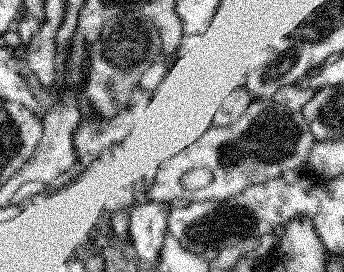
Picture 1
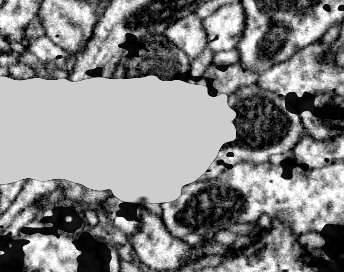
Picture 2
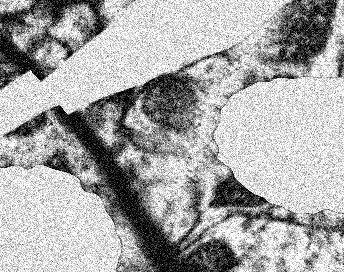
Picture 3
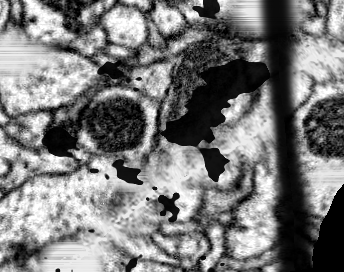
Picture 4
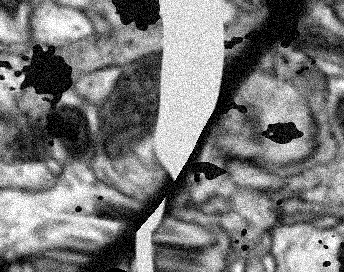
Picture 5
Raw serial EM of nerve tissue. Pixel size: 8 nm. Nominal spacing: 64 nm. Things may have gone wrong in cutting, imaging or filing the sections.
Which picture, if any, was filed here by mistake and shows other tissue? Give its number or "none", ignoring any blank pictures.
none

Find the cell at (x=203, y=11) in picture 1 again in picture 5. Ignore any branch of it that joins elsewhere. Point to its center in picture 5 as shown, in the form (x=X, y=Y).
(x=54, y=24)

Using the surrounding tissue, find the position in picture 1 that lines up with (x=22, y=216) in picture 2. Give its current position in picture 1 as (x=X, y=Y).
(x=7, y=200)

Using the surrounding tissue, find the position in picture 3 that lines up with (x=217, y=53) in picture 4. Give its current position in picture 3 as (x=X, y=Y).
(x=162, y=84)

